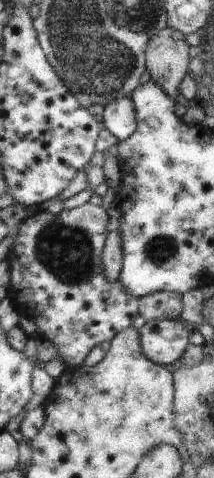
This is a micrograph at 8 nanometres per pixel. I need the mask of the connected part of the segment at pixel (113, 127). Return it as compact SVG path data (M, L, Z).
M134 96L118 98L110 102L102 114L105 126L110 129L120 140L128 140L138 130L138 111Z

